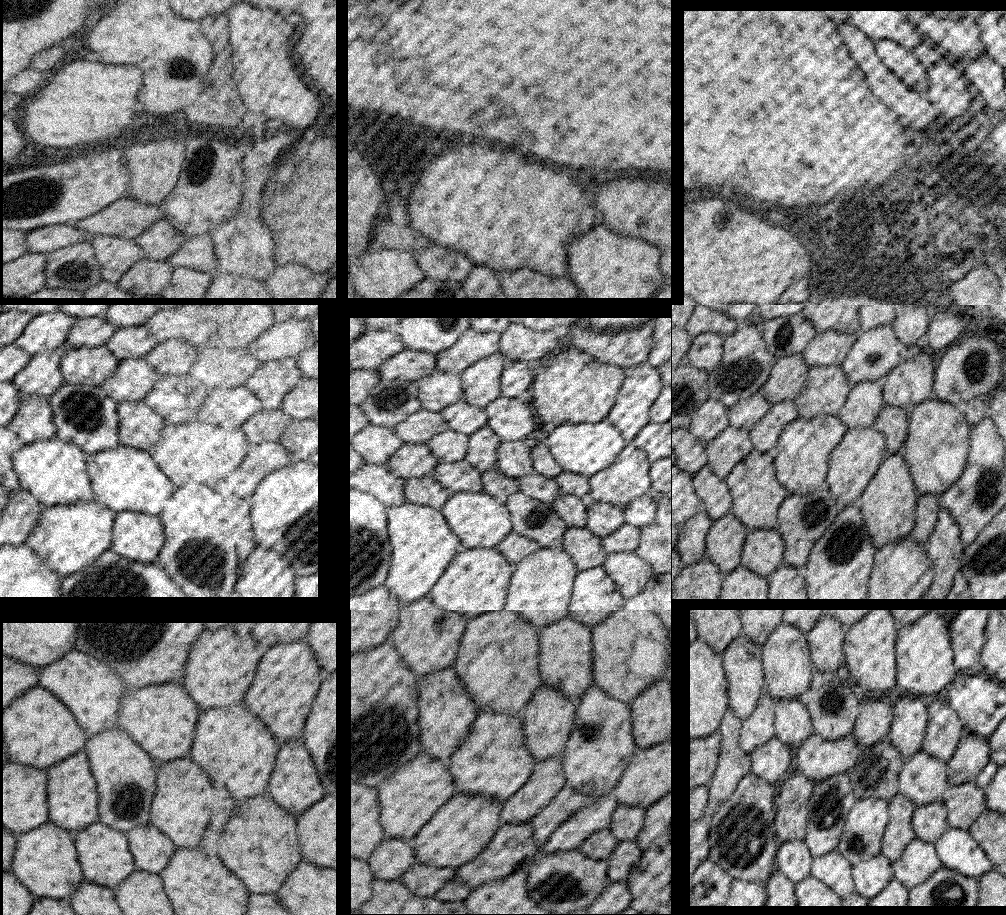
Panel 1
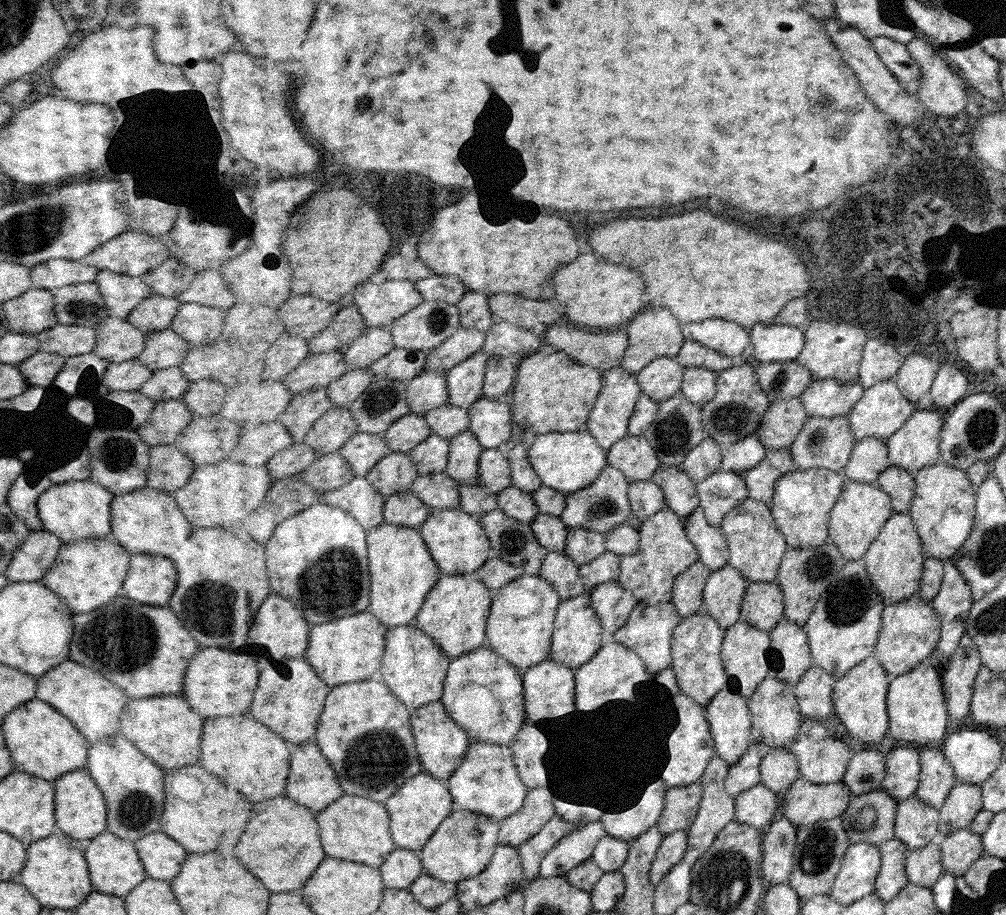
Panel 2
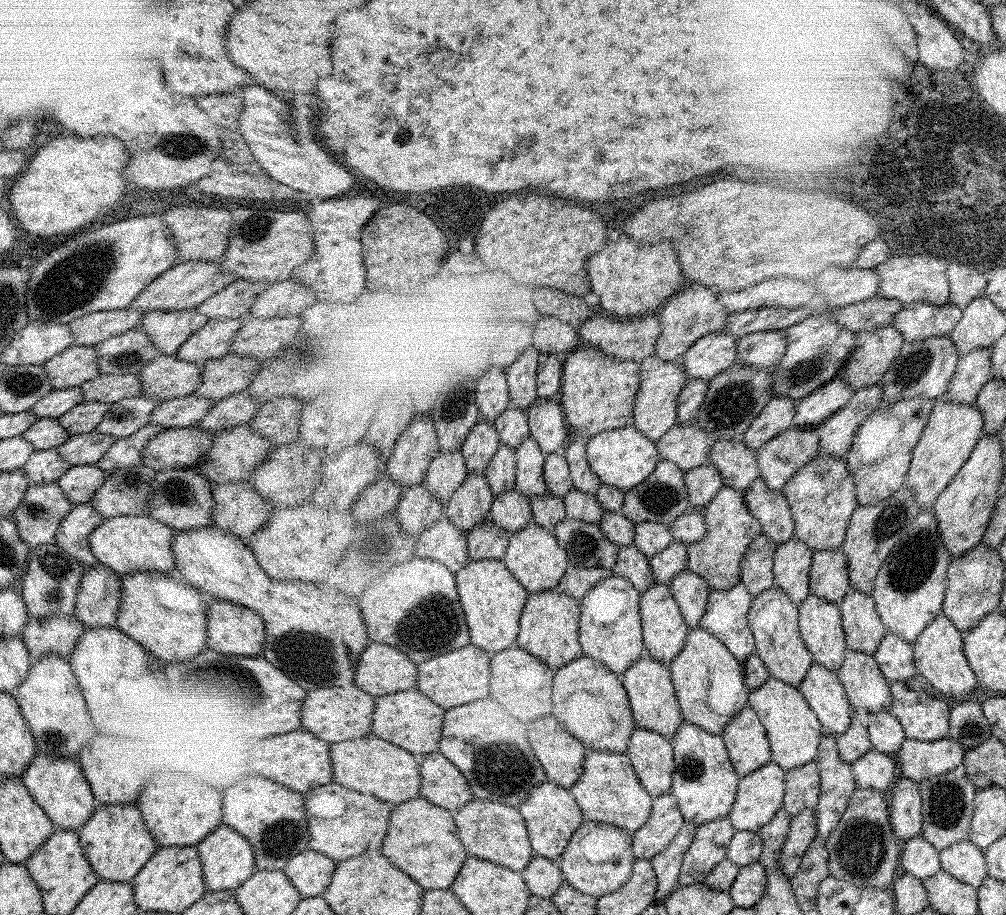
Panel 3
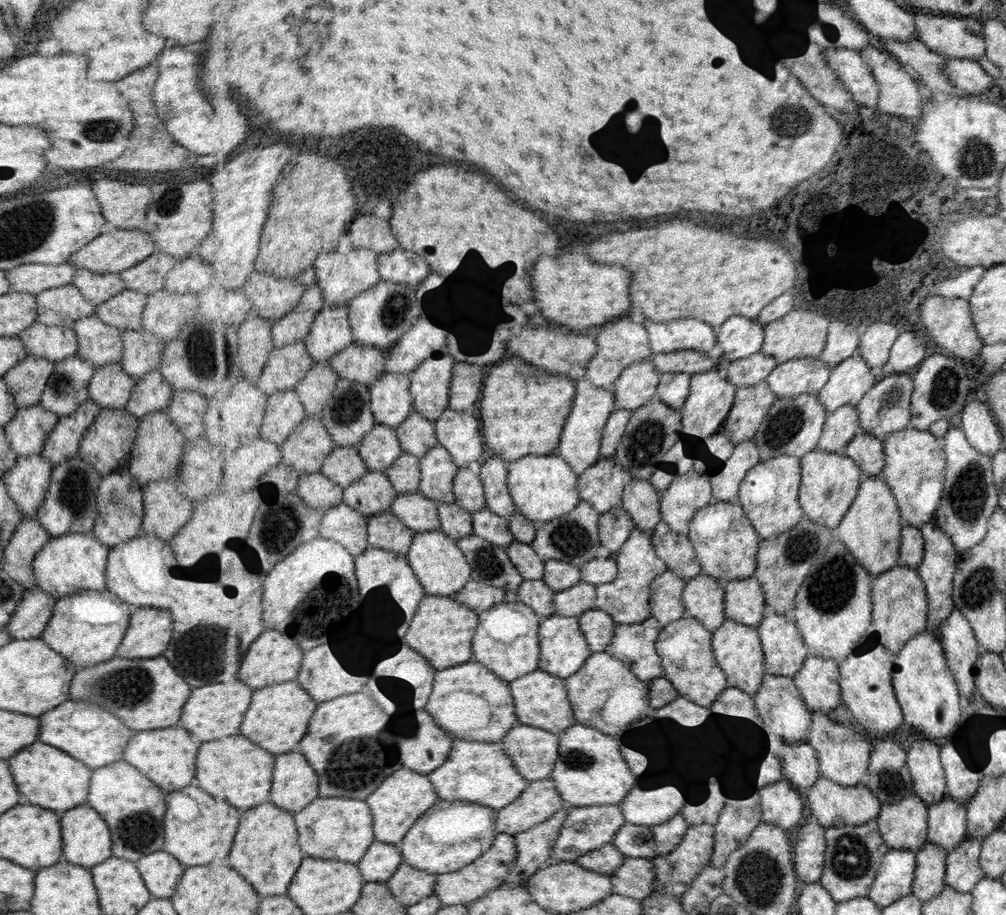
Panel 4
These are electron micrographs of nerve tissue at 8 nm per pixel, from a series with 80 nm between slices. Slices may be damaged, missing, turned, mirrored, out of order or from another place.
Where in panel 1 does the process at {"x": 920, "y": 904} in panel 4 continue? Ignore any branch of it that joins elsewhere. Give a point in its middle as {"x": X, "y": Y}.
{"x": 872, "y": 877}

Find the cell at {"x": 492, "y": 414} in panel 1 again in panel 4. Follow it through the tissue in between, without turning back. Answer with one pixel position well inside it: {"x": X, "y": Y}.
{"x": 461, "y": 435}

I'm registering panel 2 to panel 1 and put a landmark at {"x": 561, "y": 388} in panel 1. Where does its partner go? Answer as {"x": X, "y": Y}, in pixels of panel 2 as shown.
{"x": 536, "y": 391}

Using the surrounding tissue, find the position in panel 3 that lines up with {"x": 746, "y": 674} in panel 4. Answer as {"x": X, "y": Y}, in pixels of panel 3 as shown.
{"x": 830, "y": 648}

